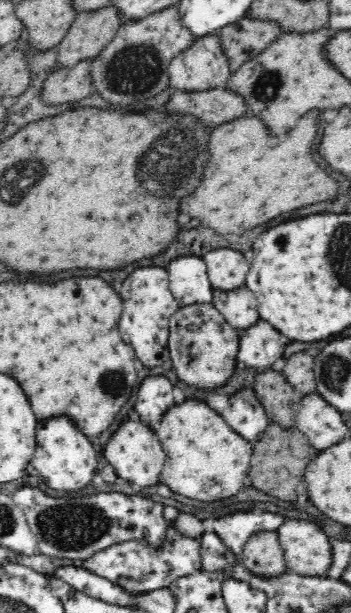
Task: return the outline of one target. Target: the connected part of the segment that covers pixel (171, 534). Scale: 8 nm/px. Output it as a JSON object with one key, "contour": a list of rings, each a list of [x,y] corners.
{"contour":[[[169,521],[165,528],[165,538],[159,546],[152,546],[145,540],[128,540],[112,544],[109,548],[95,552],[85,560],[74,560],[73,566],[84,568],[113,584],[123,587],[129,595],[138,597],[152,590],[170,588],[170,584],[179,577],[184,577],[202,570],[200,539],[181,534],[174,523]]]}

